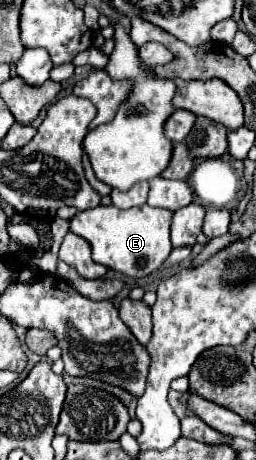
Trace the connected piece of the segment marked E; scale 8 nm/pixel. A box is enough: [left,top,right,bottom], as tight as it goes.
[70,205,172,277]

